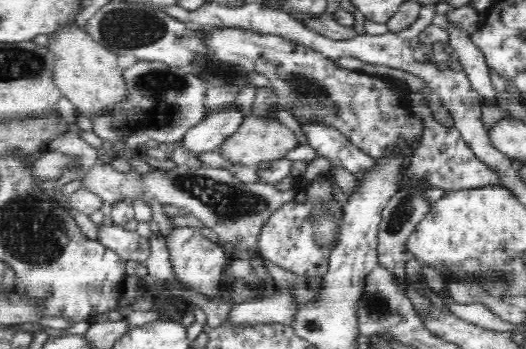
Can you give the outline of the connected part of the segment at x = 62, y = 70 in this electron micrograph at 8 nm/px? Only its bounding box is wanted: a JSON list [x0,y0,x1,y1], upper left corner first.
[46,22,127,120]

